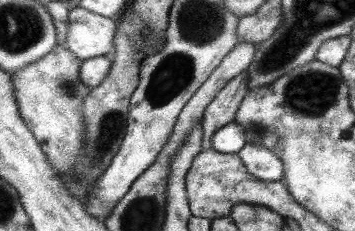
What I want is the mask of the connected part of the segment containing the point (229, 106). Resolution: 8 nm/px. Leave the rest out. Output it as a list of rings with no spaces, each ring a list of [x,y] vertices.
[[[241,71],[237,76],[230,78],[205,106],[200,120],[203,129],[200,151],[210,148],[210,138],[218,128],[232,122],[233,115],[247,89],[248,76],[245,71]]]

